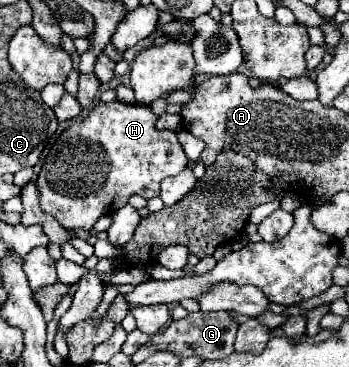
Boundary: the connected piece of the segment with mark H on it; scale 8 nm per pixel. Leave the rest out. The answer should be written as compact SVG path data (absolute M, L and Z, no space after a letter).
M96 102L88 112L72 120L56 144L52 146L46 162L36 178L36 188L40 192L42 212L54 216L66 230L92 230L100 216L110 216L120 210L132 194L146 200L160 194L160 182L168 176L176 176L188 166L184 148L180 146L174 130L158 130L158 116L146 104L124 104L124 102Z

